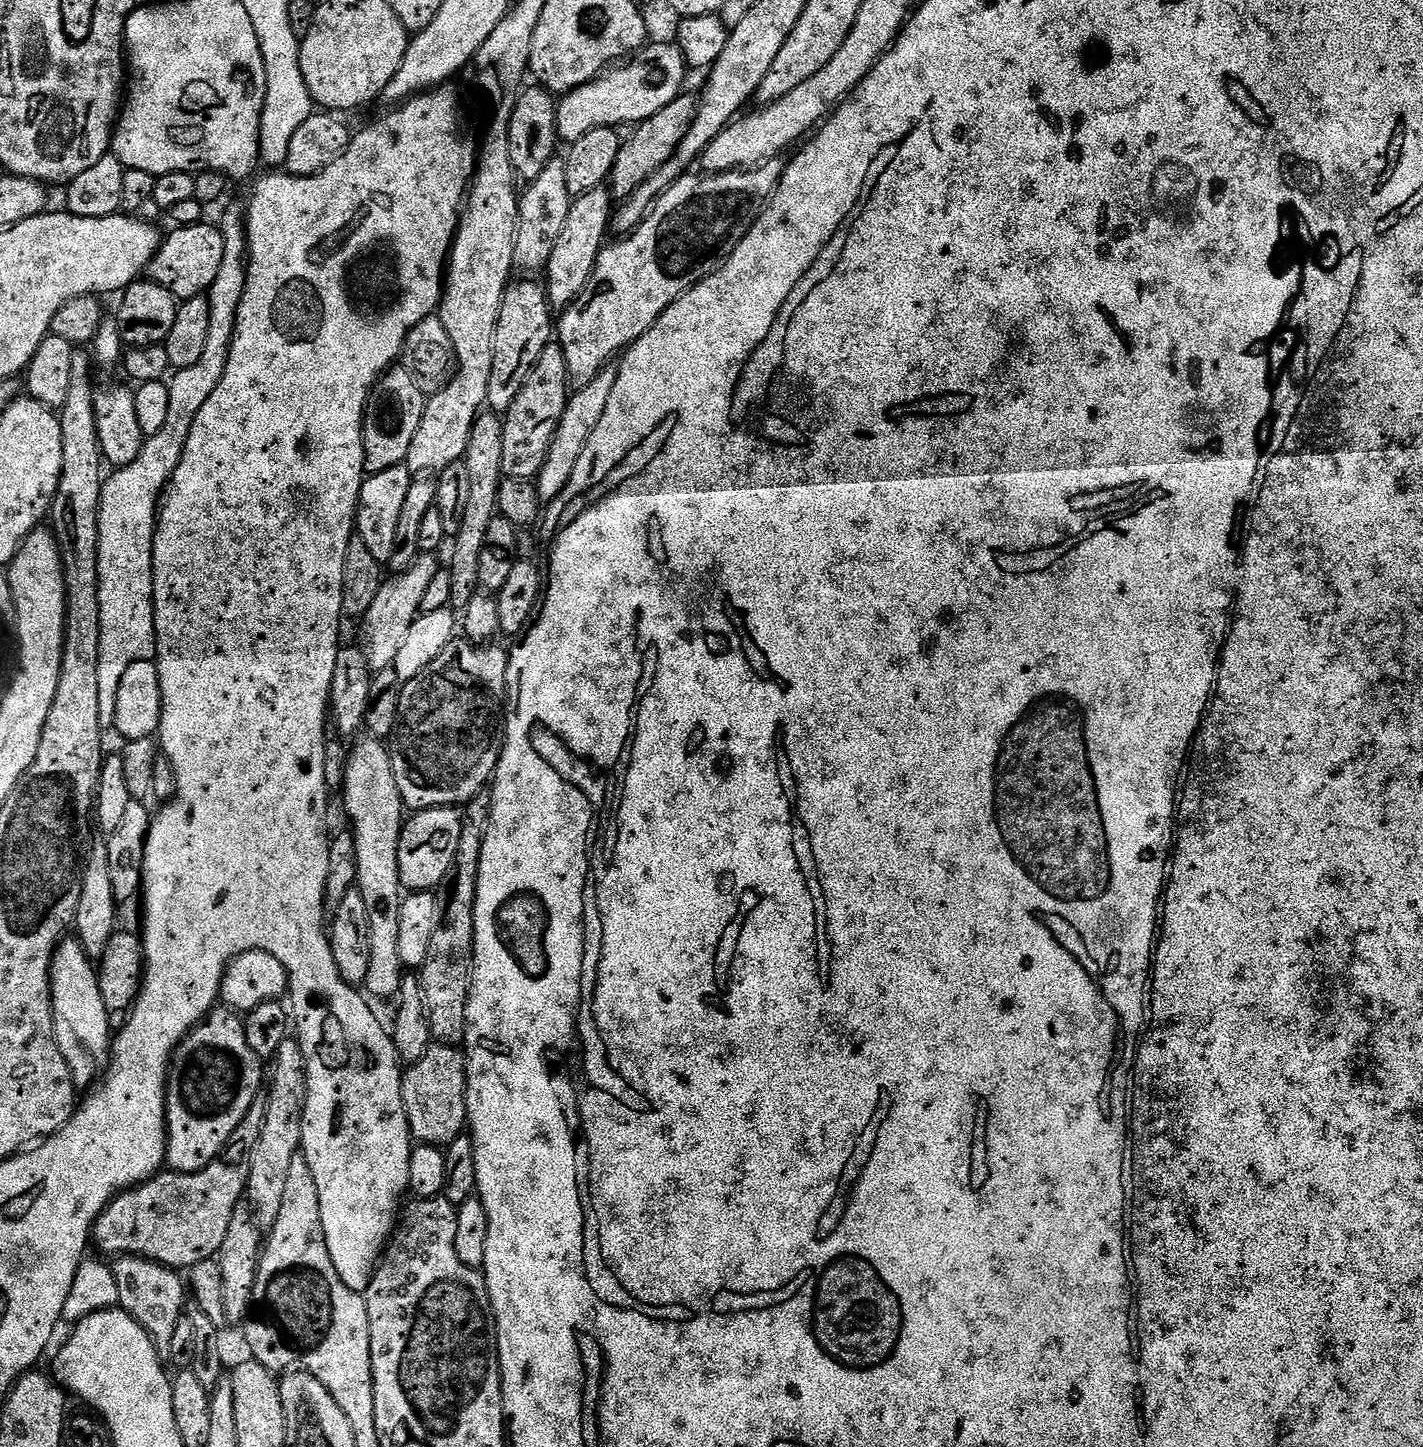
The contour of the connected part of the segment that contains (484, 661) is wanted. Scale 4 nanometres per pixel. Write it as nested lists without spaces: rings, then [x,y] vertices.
[[[453,639],[446,650],[442,650],[442,654],[438,654],[438,658],[434,658],[422,674],[418,674],[418,678],[407,681],[401,687],[390,751],[394,782],[405,809],[418,813],[427,808],[463,806],[489,787],[504,748],[506,701],[510,696],[508,652],[498,645],[496,642]]]

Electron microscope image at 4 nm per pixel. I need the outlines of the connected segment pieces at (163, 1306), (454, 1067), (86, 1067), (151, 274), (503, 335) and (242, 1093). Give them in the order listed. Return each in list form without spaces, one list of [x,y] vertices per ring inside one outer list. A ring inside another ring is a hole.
[[[145,1256],[119,1257],[112,1264],[112,1273],[118,1282],[119,1307],[130,1313],[143,1326],[146,1334],[150,1334],[160,1357],[170,1357],[170,1341],[174,1339],[180,1317],[186,1312],[186,1284],[181,1273]]]
[[[433,1042],[426,1054],[403,1073],[403,1078],[402,1102],[413,1141],[444,1148],[454,1142],[454,1138],[465,1135],[468,1103],[464,1095],[468,1089],[468,1062],[459,1047]]]
[[[65,938],[52,955],[50,978],[58,1050],[62,1050],[62,1058],[66,1058],[66,1066],[70,1066],[77,1089],[91,1089],[108,1066],[110,1041],[114,1035],[114,1025],[109,1022],[106,1006],[102,1003],[97,965],[86,955],[79,940]]]
[[[215,223],[186,224],[173,227],[173,232],[163,237],[160,249],[154,254],[146,269],[147,279],[158,286],[166,286],[170,294],[174,294],[177,301],[183,302],[203,296],[208,288],[218,278],[218,269],[222,267],[222,254],[224,253],[224,239],[219,227]]]
[[[520,278],[509,283],[498,310],[498,326],[494,330],[494,366],[490,366],[490,386],[486,386],[487,407],[501,414],[508,412],[518,398],[538,354],[554,340],[554,309],[548,302],[548,290],[536,278]]]
[[[224,1006],[209,1012],[172,1054],[166,1093],[167,1167],[174,1172],[197,1172],[210,1166],[265,1084],[265,1061],[250,1050],[243,1019]]]

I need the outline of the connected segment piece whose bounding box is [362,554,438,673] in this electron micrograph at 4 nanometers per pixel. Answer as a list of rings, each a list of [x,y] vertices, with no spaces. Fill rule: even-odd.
[[[420,554],[404,572],[395,573],[391,578],[385,579],[378,590],[378,598],[374,598],[370,610],[363,616],[365,640],[363,643],[368,654],[368,666],[373,673],[395,665],[398,649],[404,645],[410,626],[420,615],[422,597],[426,595],[426,589],[438,570],[436,559],[437,557],[432,554]]]

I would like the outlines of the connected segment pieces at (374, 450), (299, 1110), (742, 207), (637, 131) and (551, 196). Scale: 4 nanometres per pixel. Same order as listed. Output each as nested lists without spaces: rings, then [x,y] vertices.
[[[393,366],[376,381],[368,404],[364,408],[362,446],[364,447],[364,471],[371,474],[390,470],[405,463],[410,454],[414,434],[418,434],[418,422],[422,422],[426,397],[414,382],[414,378],[402,366]]]
[[[289,1038],[278,1046],[276,1055],[270,1064],[270,1083],[266,1088],[266,1120],[262,1122],[262,1134],[254,1154],[250,1154],[250,1178],[246,1193],[261,1233],[271,1232],[274,1222],[278,1222],[278,1213],[282,1211],[282,1197],[288,1181],[290,1162],[301,1151],[302,1118],[308,1097],[308,1075],[304,1044]]]
[[[777,158],[768,160],[765,164],[754,168],[746,168],[735,172],[714,172],[711,174],[699,174],[700,176],[692,176],[693,174],[685,174],[680,176],[671,184],[669,188],[665,188],[659,196],[656,197],[655,204],[648,209],[648,214],[644,221],[638,225],[632,232],[627,233],[626,238],[620,238],[617,244],[609,243],[596,259],[596,268],[590,274],[590,282],[586,282],[586,286],[582,290],[582,294],[578,294],[576,301],[563,309],[558,316],[558,343],[562,346],[562,354],[566,354],[566,366],[568,370],[568,383],[573,389],[586,386],[591,380],[600,373],[601,368],[605,367],[609,362],[615,361],[632,343],[638,338],[642,338],[642,334],[646,334],[654,326],[654,322],[658,322],[658,318],[674,303],[679,296],[686,290],[705,280],[710,274],[714,274],[726,262],[726,258],[730,258],[730,254],[738,246],[738,242],[742,242],[742,238],[746,238],[746,234],[750,230],[750,226],[754,226],[754,222],[764,213],[764,208],[768,204],[768,200],[776,193],[776,188],[780,184],[780,179],[784,173],[785,161]]]
[[[681,94],[670,102],[670,106],[662,106],[654,118],[646,118],[641,124],[631,129],[632,137],[625,139],[618,150],[618,162],[614,162],[610,191],[617,201],[623,202],[635,194],[638,186],[645,184],[649,178],[656,173],[661,166],[672,160],[672,155],[678,150],[682,138],[686,136],[686,130],[696,117],[696,105],[698,103],[695,95]]]
[[[563,159],[549,162],[546,170],[542,170],[542,174],[538,174],[538,178],[534,178],[534,182],[519,193],[519,197],[520,221],[512,267],[520,274],[540,274],[547,269],[554,242],[558,242],[558,234],[562,234],[562,225],[566,223],[566,214],[570,214],[574,199],[570,190],[566,190],[566,166]]]

